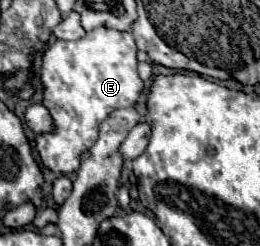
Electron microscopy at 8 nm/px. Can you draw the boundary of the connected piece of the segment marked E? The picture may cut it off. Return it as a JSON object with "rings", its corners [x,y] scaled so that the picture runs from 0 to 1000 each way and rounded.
{"rings":[[[362,114],[292,171],[215,163],[162,236],[169,431],[192,447],[215,537],[154,545],[138,610],[177,683],[231,707],[269,707],[308,683],[315,626],[338,618],[369,561],[392,488],[446,439],[500,439],[554,366],[523,268],[523,171],[500,130],[423,114]]]}

